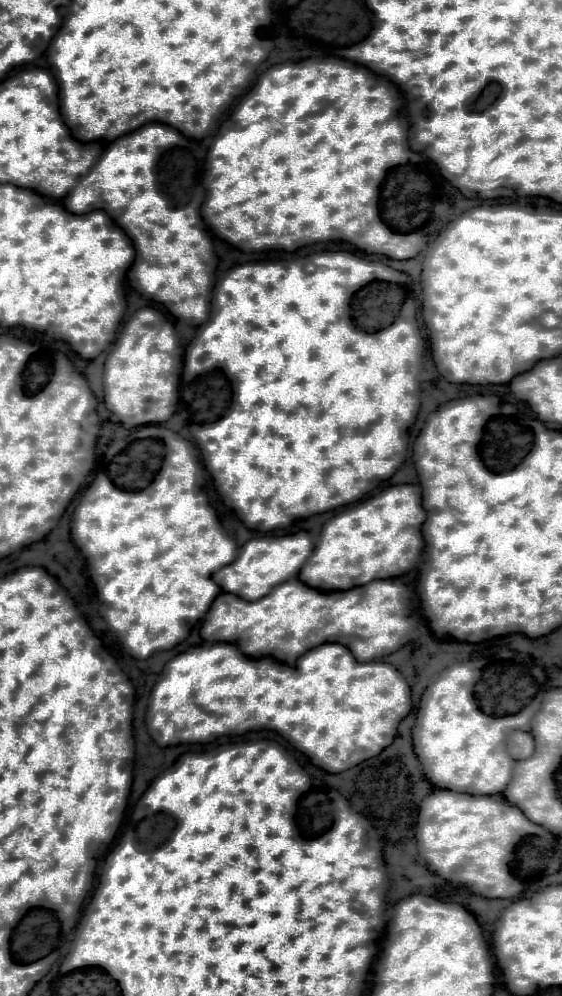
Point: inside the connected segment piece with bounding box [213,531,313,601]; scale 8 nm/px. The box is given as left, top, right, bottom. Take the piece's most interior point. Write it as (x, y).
(263, 563)

